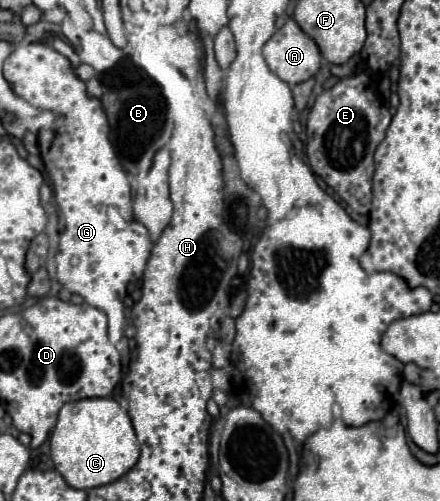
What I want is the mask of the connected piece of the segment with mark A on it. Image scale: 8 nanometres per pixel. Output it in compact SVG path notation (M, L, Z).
M287 19L287 23L267 41L263 57L269 69L291 87L317 75L321 65L319 47L295 19Z

